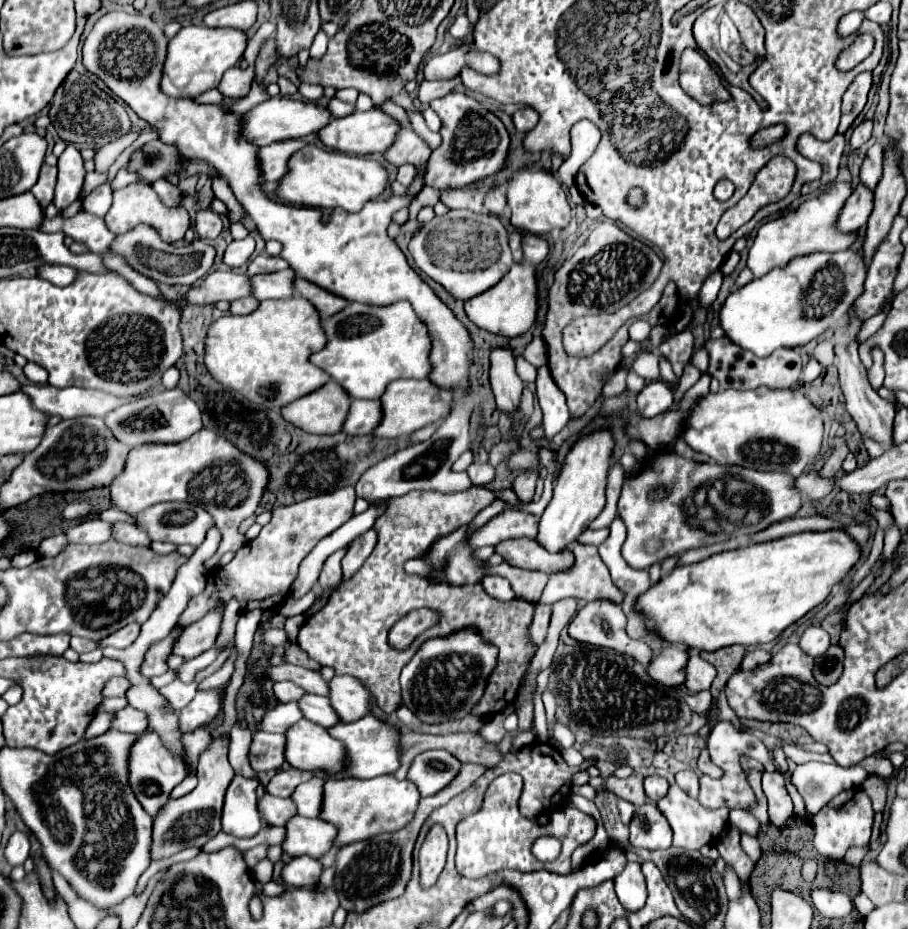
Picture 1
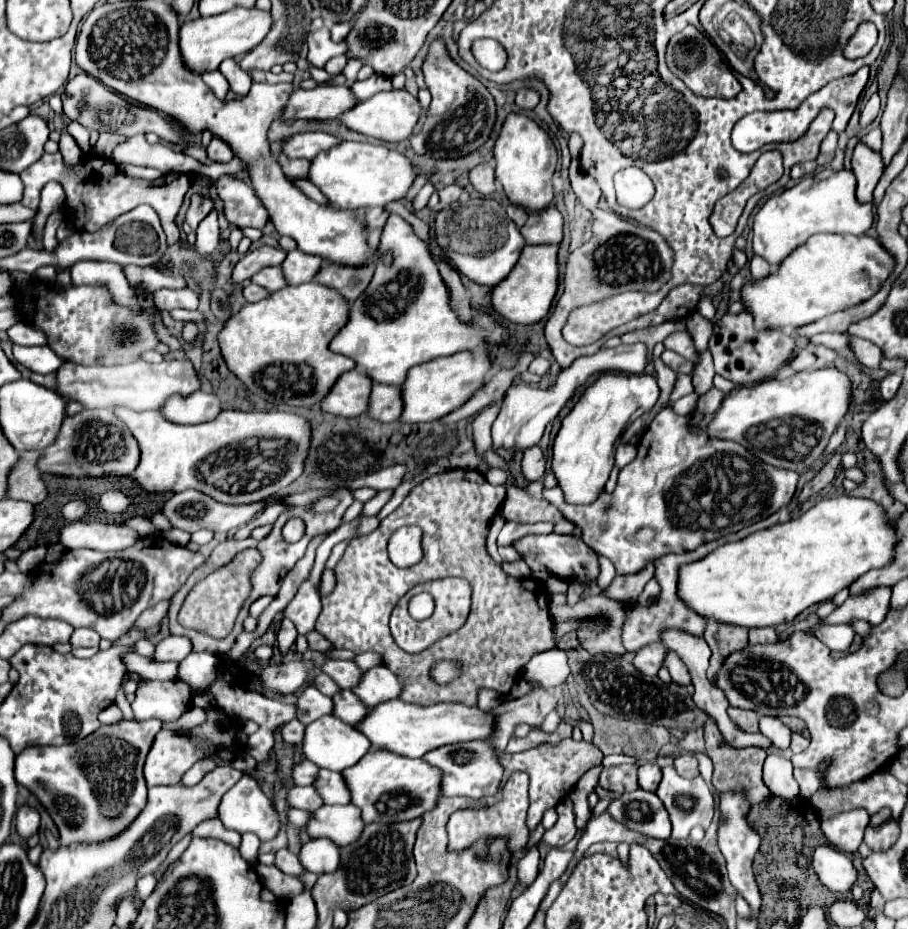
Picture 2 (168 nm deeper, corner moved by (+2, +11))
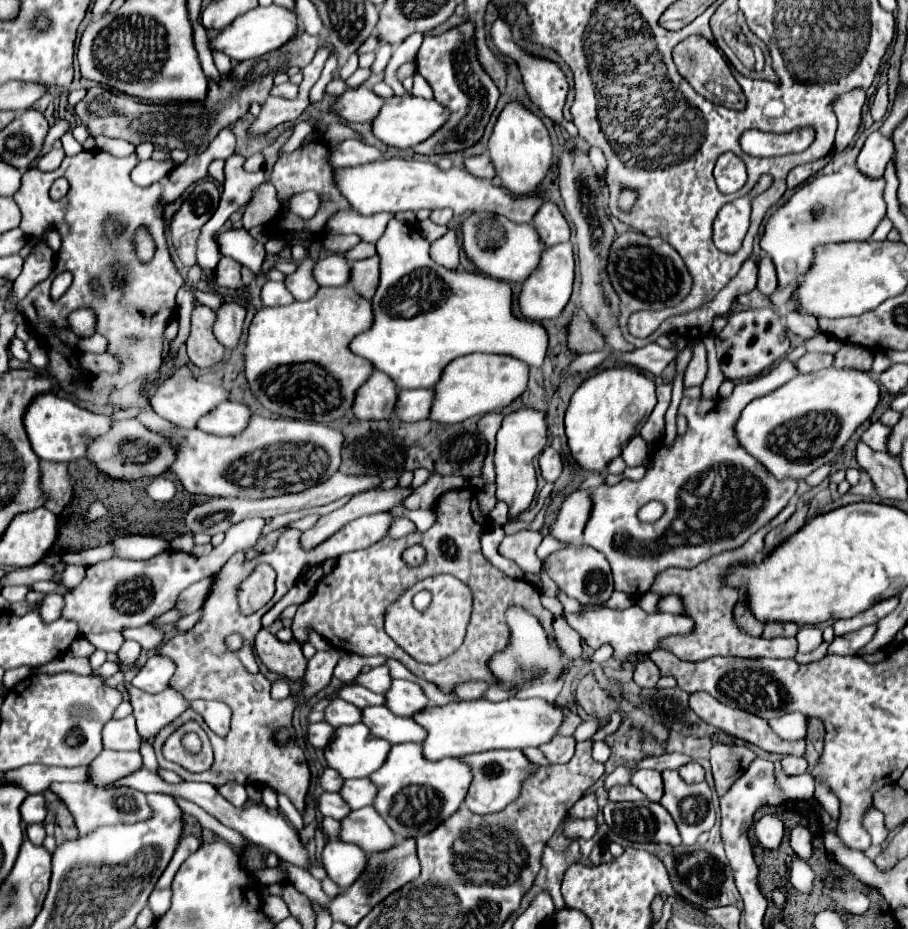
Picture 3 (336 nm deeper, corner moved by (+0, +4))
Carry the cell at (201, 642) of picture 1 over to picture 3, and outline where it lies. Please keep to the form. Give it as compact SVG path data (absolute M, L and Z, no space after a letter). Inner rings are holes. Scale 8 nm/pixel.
M154 654L148 658L148 662L140 668L138 676L132 680L132 684L144 692L158 694L164 688L168 688L168 680L174 676L176 664L172 658Z

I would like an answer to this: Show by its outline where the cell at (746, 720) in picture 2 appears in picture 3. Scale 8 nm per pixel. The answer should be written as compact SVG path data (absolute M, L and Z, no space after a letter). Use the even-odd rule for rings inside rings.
M696 692L690 696L690 708L706 722L706 724L712 724L716 726L718 730L724 730L726 734L734 736L734 738L740 738L740 740L746 740L766 752L776 752L776 754L782 754L782 756L804 756L806 754L806 744L804 740L798 740L798 742L786 742L786 740L780 740L772 728L768 728L768 722L758 718L758 716L752 716L744 710L736 710L736 708L728 708L726 704L720 704L718 700L714 700L710 694L706 692Z

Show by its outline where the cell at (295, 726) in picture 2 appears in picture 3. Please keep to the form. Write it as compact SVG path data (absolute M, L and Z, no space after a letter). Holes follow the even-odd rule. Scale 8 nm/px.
M318 722L318 724L310 724L308 732L306 732L306 740L308 744L312 744L314 748L322 748L328 742L328 736L334 732L334 728L330 724Z

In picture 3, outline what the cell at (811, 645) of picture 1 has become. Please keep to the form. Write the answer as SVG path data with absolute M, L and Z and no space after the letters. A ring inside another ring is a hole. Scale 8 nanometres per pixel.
M864 626L856 632L836 636L834 642L830 644L828 652L834 652L834 654L840 654L840 656L854 656L858 650L862 650L868 644L868 640L872 640L874 630L876 630L876 626Z

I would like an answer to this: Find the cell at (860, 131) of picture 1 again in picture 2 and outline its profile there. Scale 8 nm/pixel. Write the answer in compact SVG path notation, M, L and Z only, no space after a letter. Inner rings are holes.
M874 93L874 95L868 99L868 103L864 105L862 113L860 113L860 125L862 125L862 127L868 127L868 125L876 119L878 111L880 111L880 97L878 97L878 93Z

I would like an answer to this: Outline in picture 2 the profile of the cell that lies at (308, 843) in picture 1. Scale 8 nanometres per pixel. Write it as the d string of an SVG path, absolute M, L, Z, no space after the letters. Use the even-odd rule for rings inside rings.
M324 805L312 813L308 833L312 837L328 837L338 845L350 845L360 835L366 823L356 805Z

